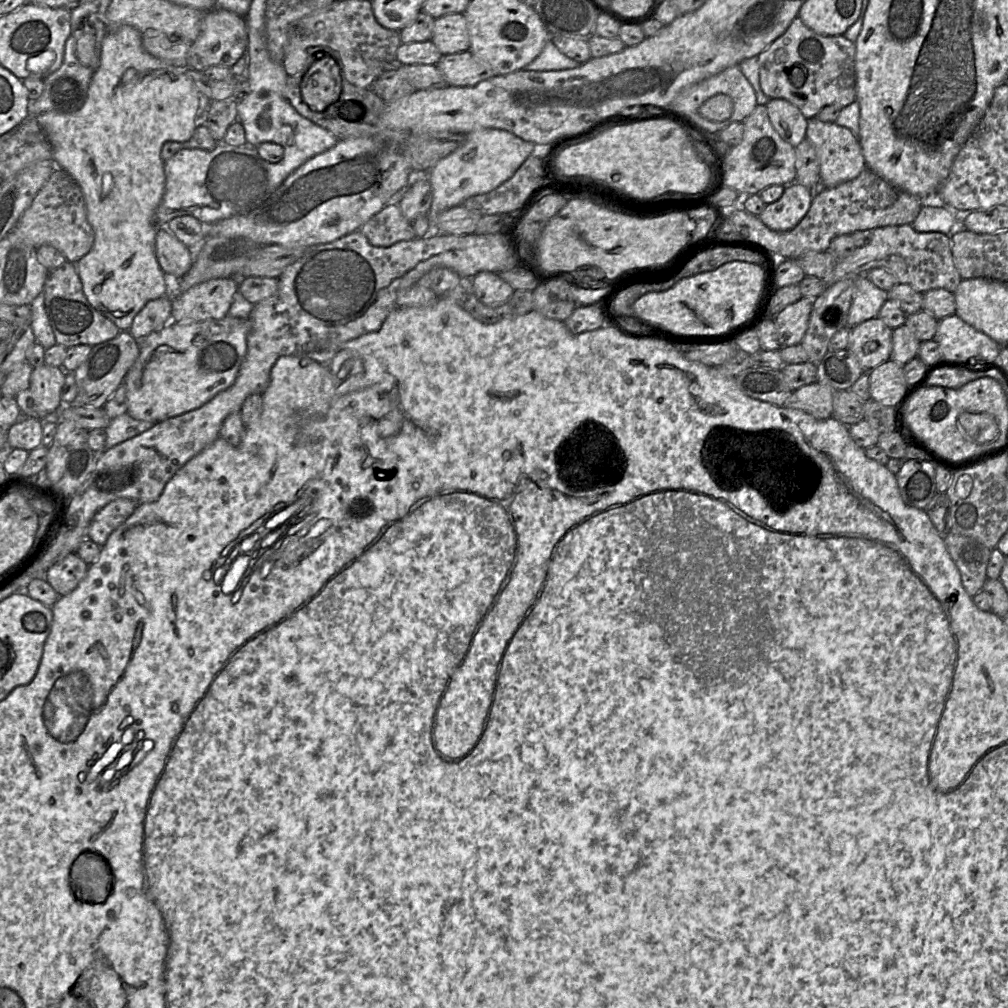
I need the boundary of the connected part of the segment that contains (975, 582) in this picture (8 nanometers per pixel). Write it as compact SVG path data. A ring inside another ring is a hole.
M948 532L943 534L946 548L956 564L963 587L970 596L983 590L987 578L987 566L992 549L977 540Z

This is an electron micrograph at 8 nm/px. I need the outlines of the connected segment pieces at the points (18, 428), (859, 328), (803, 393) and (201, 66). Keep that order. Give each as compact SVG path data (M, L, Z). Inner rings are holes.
M22 416L6 430L7 446L31 451L41 445L43 421Z
M872 318L851 328L847 349L855 355L865 372L891 359L893 329L880 318Z
M818 382L794 390L784 407L804 411L817 419L833 417L833 397L836 390Z
M218 6L203 13L199 35L186 57L187 66L199 71L204 71L211 66L231 68L242 57L248 47L246 19L235 12Z

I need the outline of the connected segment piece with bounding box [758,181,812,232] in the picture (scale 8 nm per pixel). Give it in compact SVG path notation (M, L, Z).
M795 181L785 187L777 201L767 204L758 217L771 230L789 231L804 218L811 203L811 190Z

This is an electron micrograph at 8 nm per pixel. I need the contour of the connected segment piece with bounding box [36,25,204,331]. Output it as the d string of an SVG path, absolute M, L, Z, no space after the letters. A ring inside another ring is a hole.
M128 25L108 30L101 44L101 63L92 77L87 97L80 109L71 113L55 111L45 112L36 117L36 120L51 144L53 159L56 168L70 174L79 184L85 199L87 220L94 231L94 244L88 254L77 263L77 273L81 279L83 292L89 303L102 315L110 319L121 331L128 331L136 314L149 301L170 295L171 281L163 272L155 254L155 238L158 226L155 222L155 213L165 192L166 176L164 160L161 158L161 149L165 142L186 142L194 134L200 124L200 112L204 98L198 92L193 81L184 73L183 68L170 65L150 55L142 45L141 33Z

